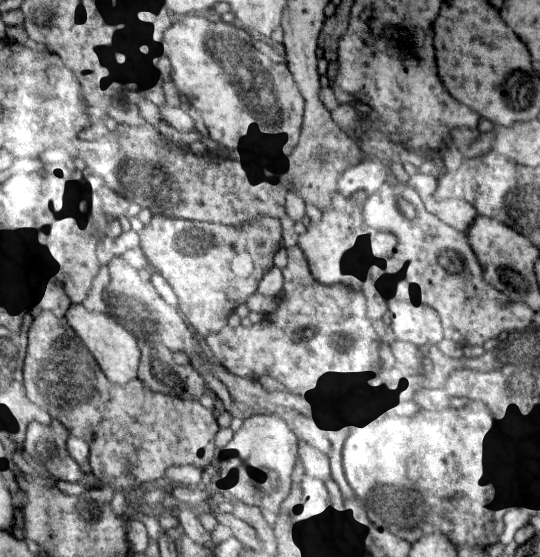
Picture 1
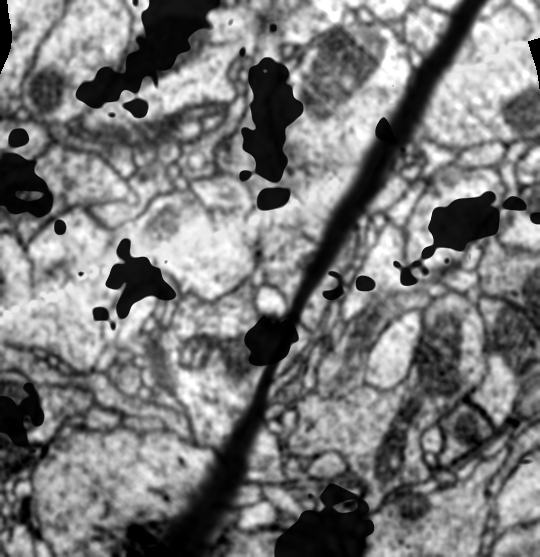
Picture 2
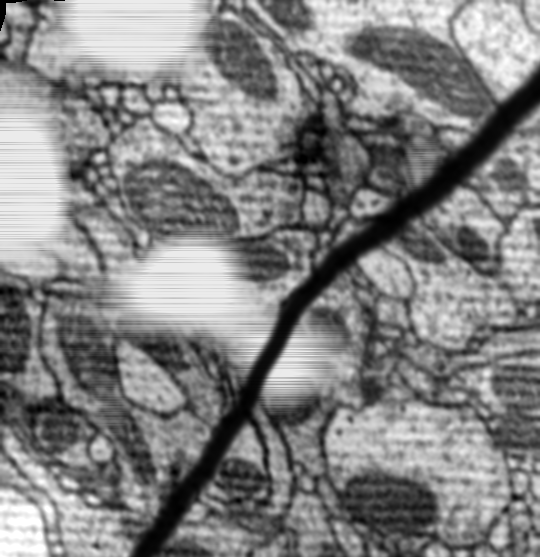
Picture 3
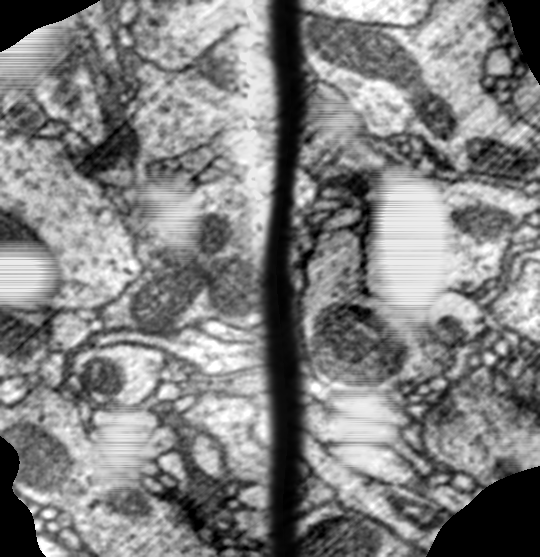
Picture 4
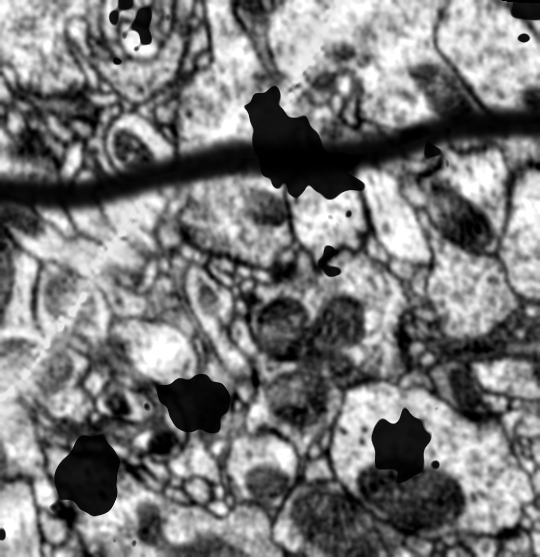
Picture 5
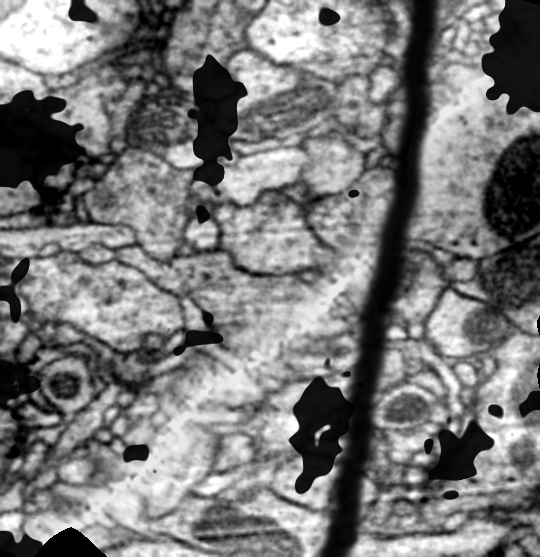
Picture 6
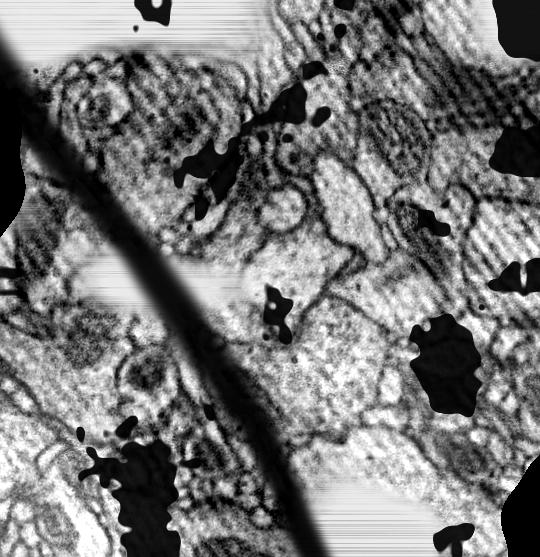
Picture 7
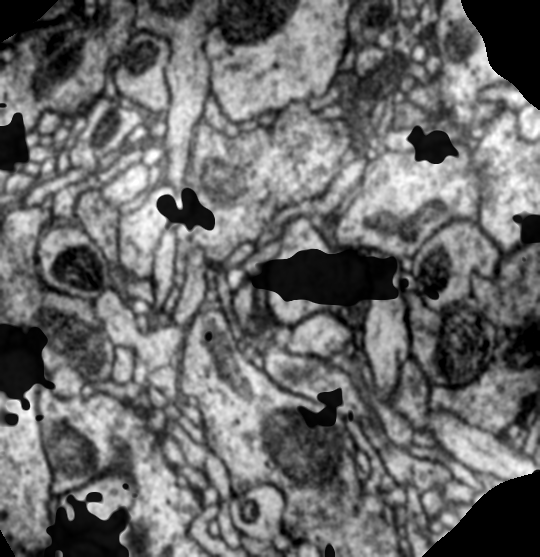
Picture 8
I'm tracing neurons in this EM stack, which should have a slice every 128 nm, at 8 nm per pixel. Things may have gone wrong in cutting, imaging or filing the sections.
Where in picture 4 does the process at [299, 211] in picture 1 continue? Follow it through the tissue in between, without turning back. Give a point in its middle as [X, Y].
[347, 216]

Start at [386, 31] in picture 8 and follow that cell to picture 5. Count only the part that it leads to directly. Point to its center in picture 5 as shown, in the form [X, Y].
[496, 405]

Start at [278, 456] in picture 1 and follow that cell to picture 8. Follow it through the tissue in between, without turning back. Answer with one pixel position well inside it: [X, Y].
[141, 75]

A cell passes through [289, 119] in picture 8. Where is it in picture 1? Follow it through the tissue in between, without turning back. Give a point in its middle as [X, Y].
[318, 342]

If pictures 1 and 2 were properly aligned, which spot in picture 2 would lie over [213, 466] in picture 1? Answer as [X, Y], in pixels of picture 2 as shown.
[290, 456]

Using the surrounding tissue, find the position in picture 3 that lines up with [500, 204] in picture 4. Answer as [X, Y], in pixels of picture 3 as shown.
[243, 26]

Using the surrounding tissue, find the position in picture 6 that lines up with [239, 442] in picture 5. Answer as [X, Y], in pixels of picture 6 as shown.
[421, 339]

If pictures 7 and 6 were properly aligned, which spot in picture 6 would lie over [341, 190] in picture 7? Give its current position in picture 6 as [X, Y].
[198, 190]

